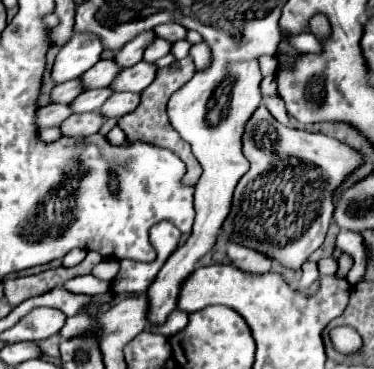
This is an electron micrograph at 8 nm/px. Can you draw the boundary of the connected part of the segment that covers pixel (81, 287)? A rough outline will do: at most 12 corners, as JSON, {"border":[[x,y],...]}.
{"border":[[79,276],[69,284],[71,294],[105,294],[109,282]]}

